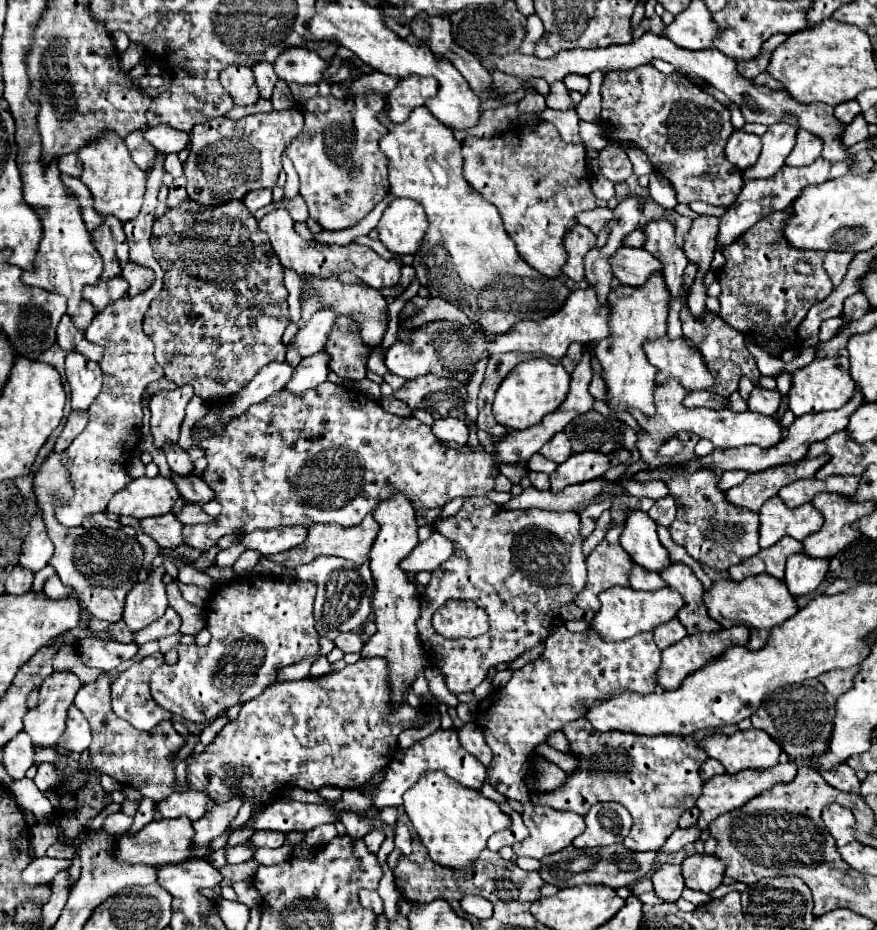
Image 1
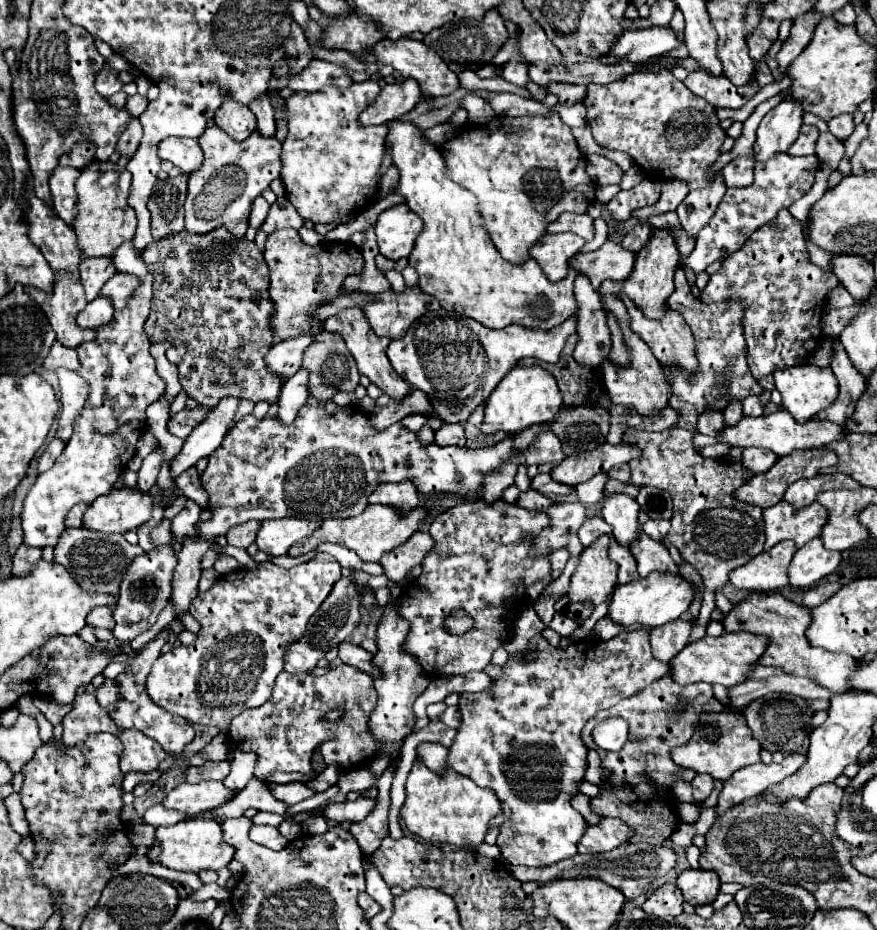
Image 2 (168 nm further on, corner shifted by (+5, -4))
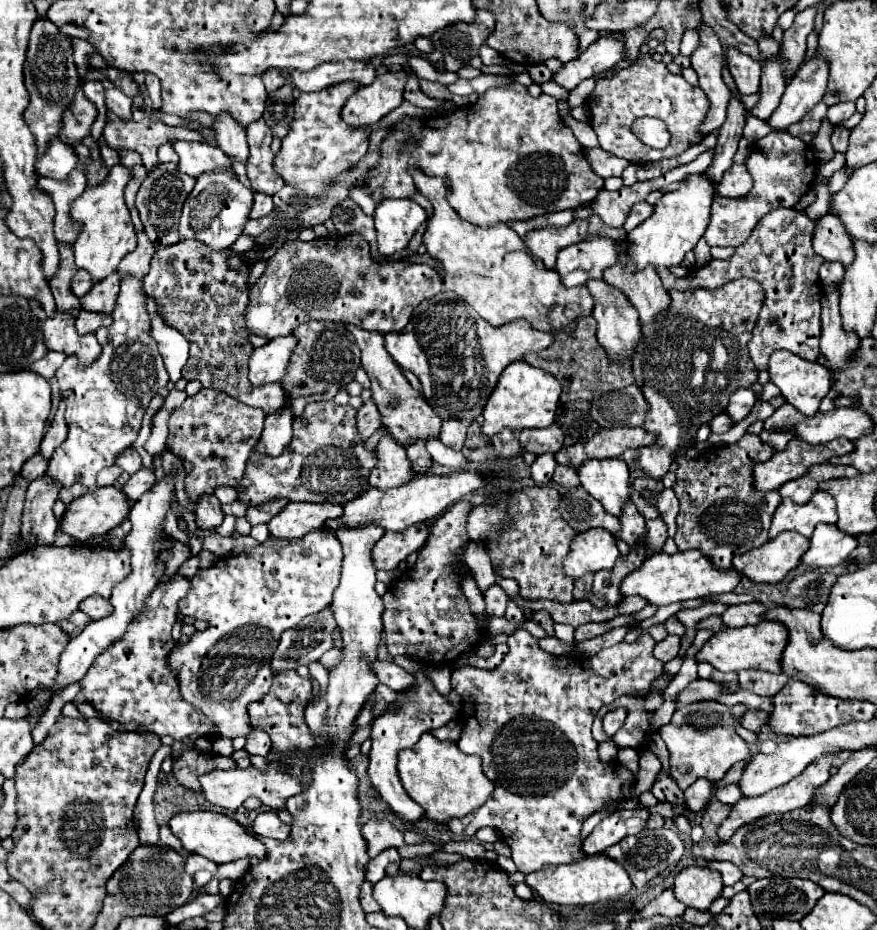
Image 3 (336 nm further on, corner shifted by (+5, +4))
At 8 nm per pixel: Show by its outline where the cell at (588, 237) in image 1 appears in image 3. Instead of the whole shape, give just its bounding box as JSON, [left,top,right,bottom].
[524,220,588,270]

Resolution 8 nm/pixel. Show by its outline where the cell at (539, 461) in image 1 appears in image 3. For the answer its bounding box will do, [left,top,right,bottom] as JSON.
[532,454,556,484]

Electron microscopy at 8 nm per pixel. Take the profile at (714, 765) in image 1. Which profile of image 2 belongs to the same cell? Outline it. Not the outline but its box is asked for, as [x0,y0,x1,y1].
[692,774,714,806]

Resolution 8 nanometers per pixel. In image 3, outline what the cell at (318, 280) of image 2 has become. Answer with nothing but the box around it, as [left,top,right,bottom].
[246,234,442,340]

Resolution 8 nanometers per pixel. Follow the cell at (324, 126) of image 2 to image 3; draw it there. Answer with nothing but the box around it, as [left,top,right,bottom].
[274,82,372,198]

